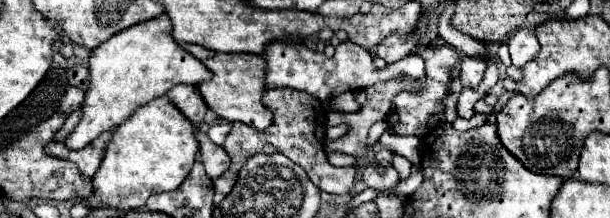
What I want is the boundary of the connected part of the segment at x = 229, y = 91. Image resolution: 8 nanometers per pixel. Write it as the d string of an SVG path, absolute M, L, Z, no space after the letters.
M179 43L187 53L199 59L211 73L211 81L199 83L197 91L211 111L215 111L225 121L241 121L253 129L265 129L273 121L273 115L263 107L261 97L265 93L265 59L261 55L249 53L215 53L201 45Z

